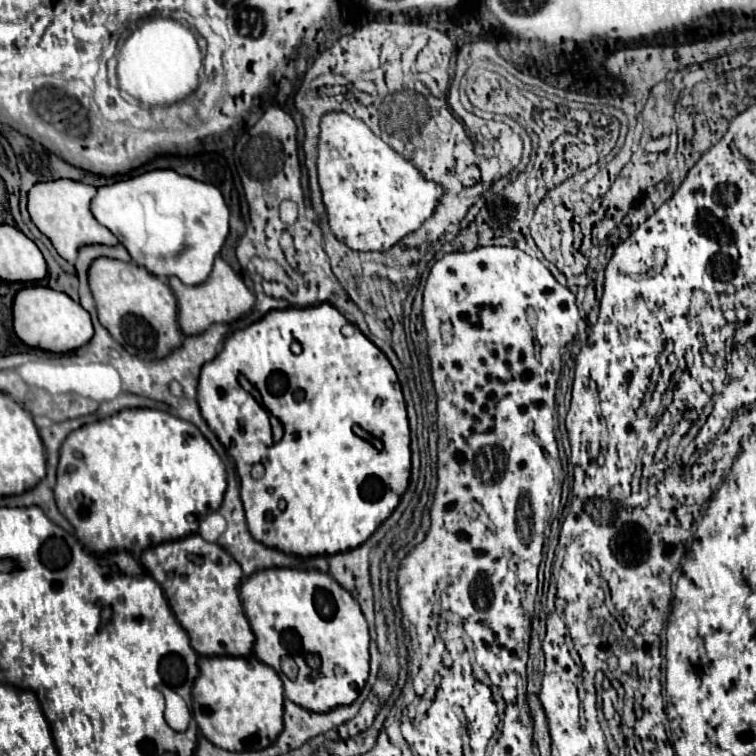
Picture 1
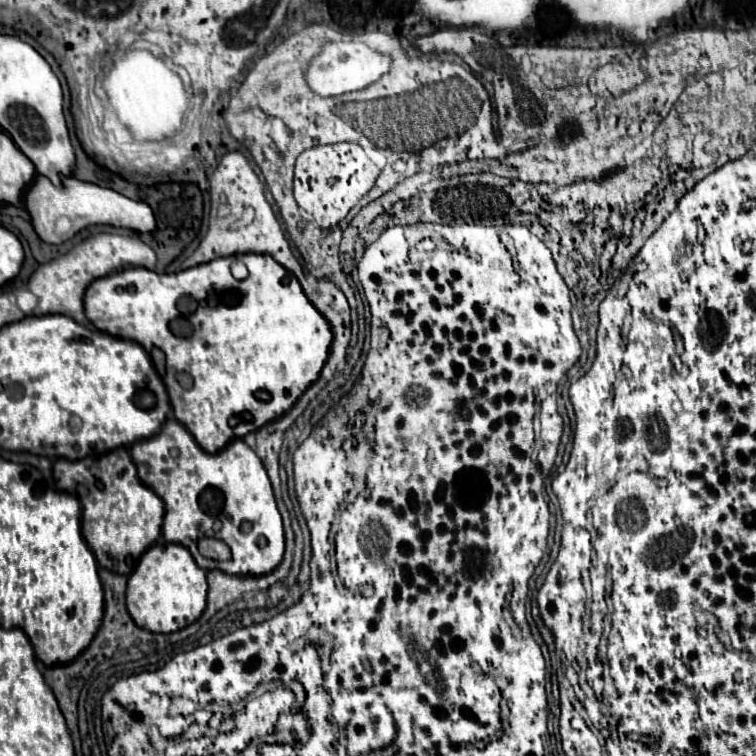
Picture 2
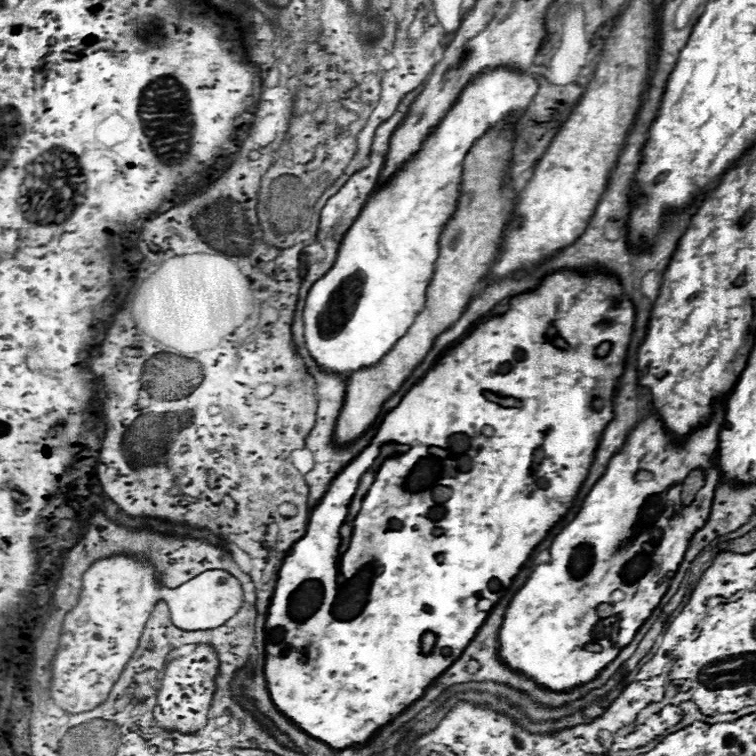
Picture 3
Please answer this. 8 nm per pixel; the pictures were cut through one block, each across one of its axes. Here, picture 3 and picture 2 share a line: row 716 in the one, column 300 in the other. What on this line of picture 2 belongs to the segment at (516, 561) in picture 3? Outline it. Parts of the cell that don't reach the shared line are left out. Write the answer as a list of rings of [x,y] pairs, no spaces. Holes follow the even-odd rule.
[[[262,254],[216,258],[208,264],[198,264],[176,274],[158,274],[148,268],[124,268],[112,276],[94,280],[86,288],[84,312],[98,330],[134,340],[144,350],[152,350],[152,346],[156,346],[166,354],[164,384],[174,416],[206,452],[218,452],[230,440],[254,432],[268,420],[290,410],[300,394],[320,374],[332,342],[328,322],[308,302],[296,276],[284,270],[270,256]],[[234,260],[246,264],[248,276],[244,280],[236,280],[232,276],[230,264]],[[190,300],[196,302],[194,310],[188,310]],[[178,318],[186,318],[190,328],[174,326],[174,320]],[[244,412],[248,412],[252,420],[242,420],[240,424],[230,426],[230,418]]]

